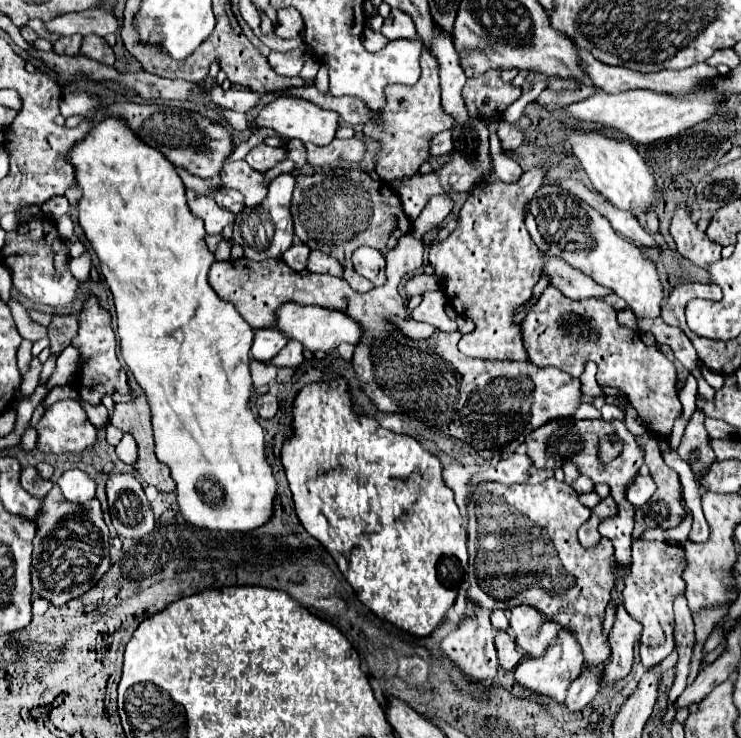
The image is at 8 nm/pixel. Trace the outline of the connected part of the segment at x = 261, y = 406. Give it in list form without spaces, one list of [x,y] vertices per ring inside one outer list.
[[[263,393],[263,395],[257,395],[255,407],[259,411],[259,417],[271,419],[279,409],[279,399],[275,395],[271,395],[271,393]]]

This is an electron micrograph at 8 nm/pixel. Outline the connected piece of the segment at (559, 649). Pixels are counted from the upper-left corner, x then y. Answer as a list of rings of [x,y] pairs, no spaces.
[[[561,627],[561,631],[557,633],[555,645],[551,645],[545,651],[545,655],[541,655],[541,657],[527,657],[527,659],[523,659],[517,665],[515,679],[517,679],[517,683],[521,683],[529,691],[545,695],[545,697],[549,697],[555,703],[563,703],[565,695],[567,695],[567,687],[579,675],[581,667],[583,667],[583,651],[579,647],[579,641],[575,639],[575,635],[571,635],[571,631],[563,631],[563,627]]]

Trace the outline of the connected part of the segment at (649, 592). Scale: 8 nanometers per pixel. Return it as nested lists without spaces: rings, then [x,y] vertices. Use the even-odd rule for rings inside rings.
[[[633,539],[633,563],[623,589],[623,605],[627,613],[641,623],[641,661],[645,669],[659,665],[675,649],[673,637],[673,601],[685,593],[685,555],[681,545],[667,541]]]

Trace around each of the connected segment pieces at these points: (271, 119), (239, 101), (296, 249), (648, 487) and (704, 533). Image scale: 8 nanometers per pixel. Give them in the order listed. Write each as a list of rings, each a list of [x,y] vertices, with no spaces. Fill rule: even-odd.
[[[281,95],[281,97],[273,99],[271,103],[263,105],[259,115],[255,117],[255,123],[259,123],[261,127],[269,127],[269,129],[277,131],[281,137],[301,139],[305,143],[315,143],[315,145],[329,145],[333,141],[335,131],[339,127],[337,121],[339,121],[339,115],[335,115],[335,111],[321,109],[307,99],[287,97],[287,95]]]
[[[215,83],[215,87],[211,87],[211,91],[207,91],[207,103],[215,103],[219,107],[227,107],[231,111],[249,111],[257,99],[261,95],[249,89],[227,89],[223,91],[219,83]]]
[[[293,245],[289,251],[283,253],[283,261],[287,265],[291,265],[297,271],[305,271],[307,269],[307,255],[311,253],[311,249],[307,245]]]
[[[637,475],[627,489],[627,501],[635,507],[641,507],[651,499],[653,493],[655,493],[655,481],[651,479],[651,475]]]
[[[693,507],[693,529],[689,533],[689,541],[707,541],[709,525],[701,513],[701,507]]]

